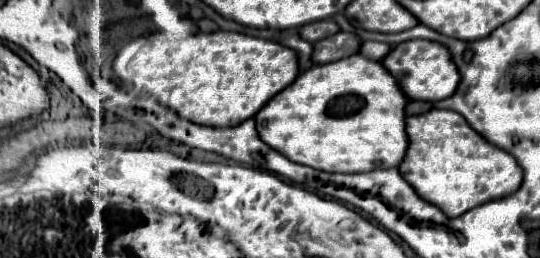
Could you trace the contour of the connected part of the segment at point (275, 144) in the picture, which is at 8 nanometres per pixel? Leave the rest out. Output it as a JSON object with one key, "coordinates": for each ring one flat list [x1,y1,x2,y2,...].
{"coordinates":[[357,53,327,65,313,65,303,71,255,115,255,123,261,141,295,163,327,173,359,173,397,167,403,161,407,151,405,105,407,99,399,93,397,81,381,67,381,63]]}

